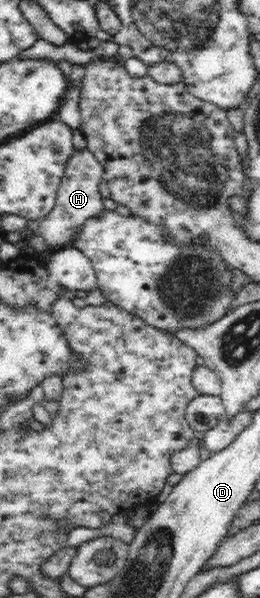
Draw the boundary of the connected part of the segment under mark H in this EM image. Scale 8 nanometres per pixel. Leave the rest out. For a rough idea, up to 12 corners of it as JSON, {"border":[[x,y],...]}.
{"border":[[74,151],[55,207],[37,228],[49,249],[71,247],[105,209],[103,166]]}

